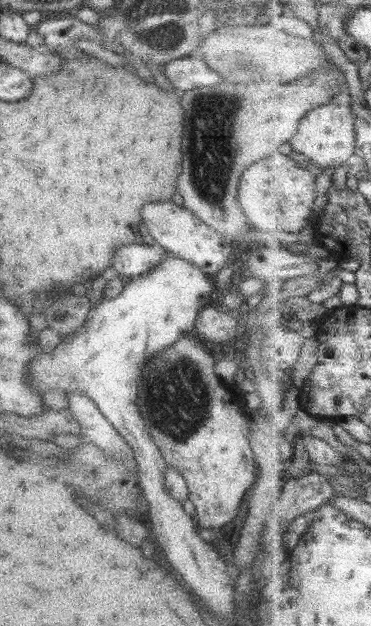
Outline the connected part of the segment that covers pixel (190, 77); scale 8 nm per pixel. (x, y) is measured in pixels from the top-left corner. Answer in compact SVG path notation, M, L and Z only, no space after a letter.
M184 56L169 61L163 65L163 72L174 87L183 92L223 83L223 77L211 70L201 56Z

